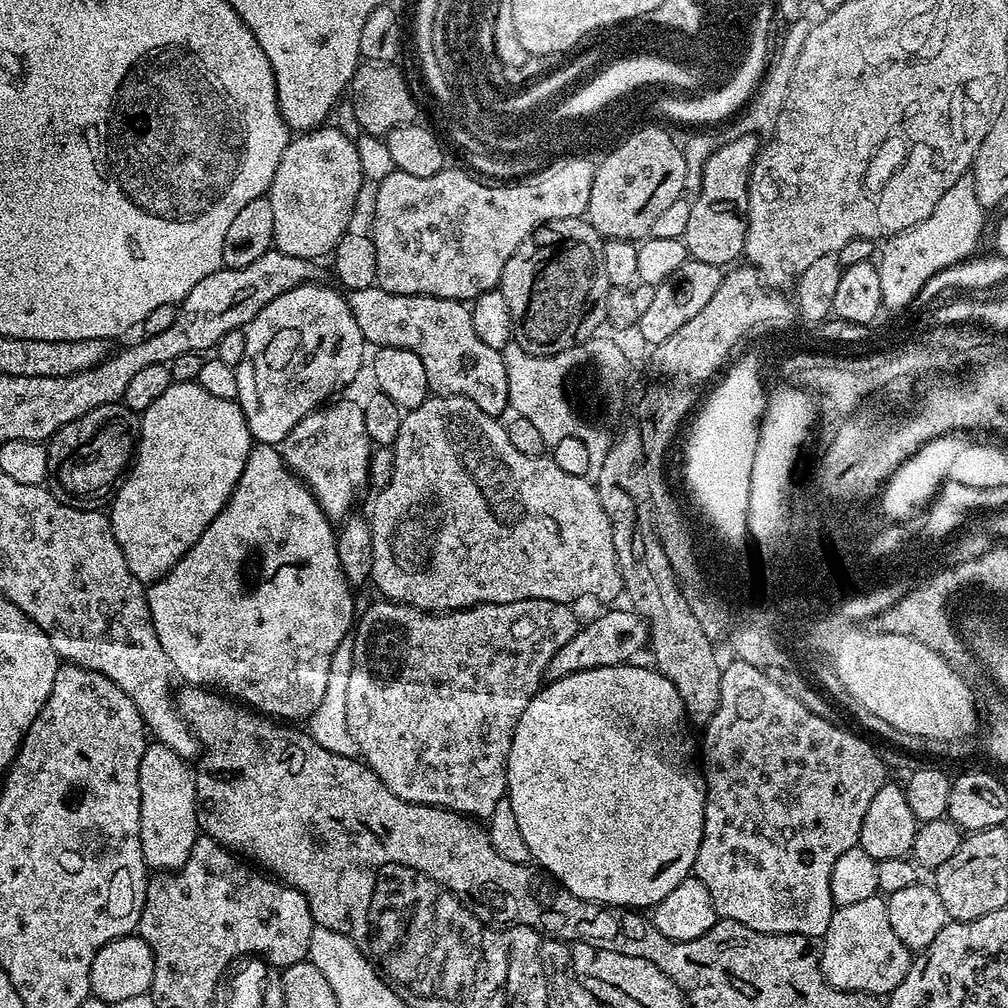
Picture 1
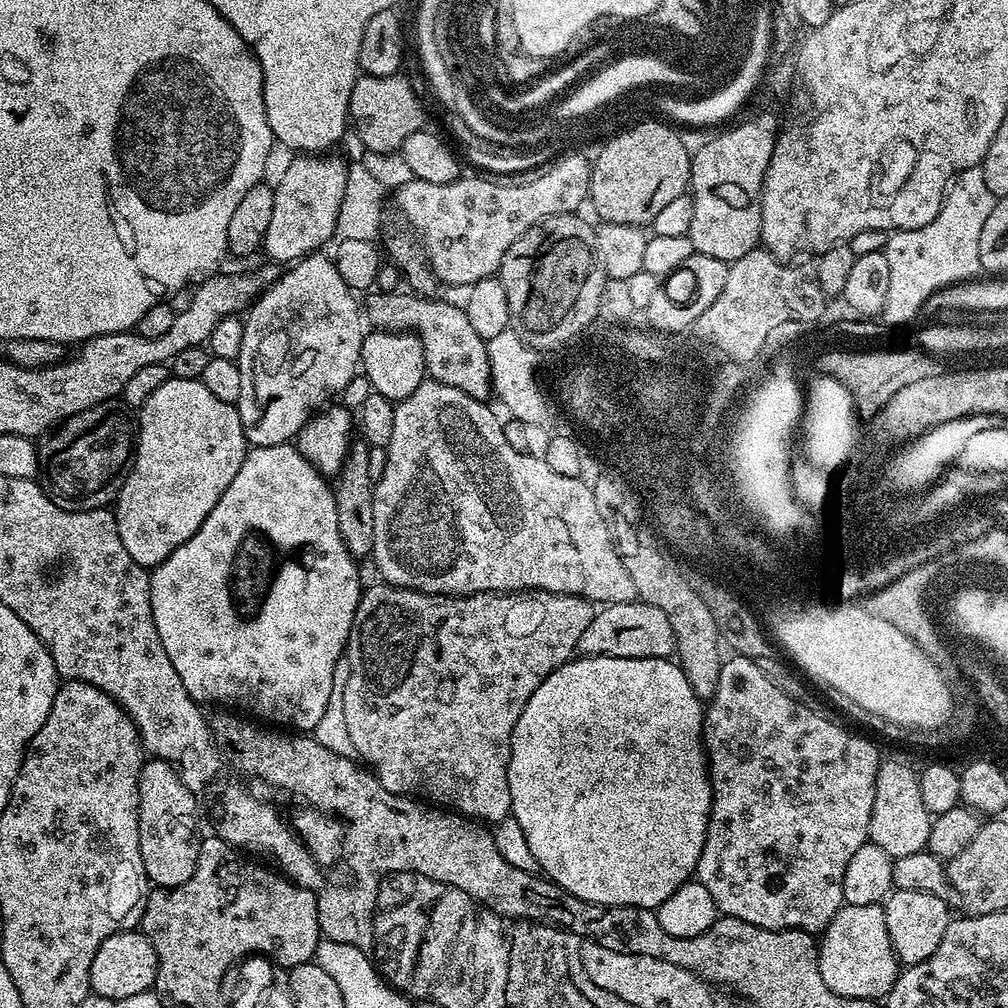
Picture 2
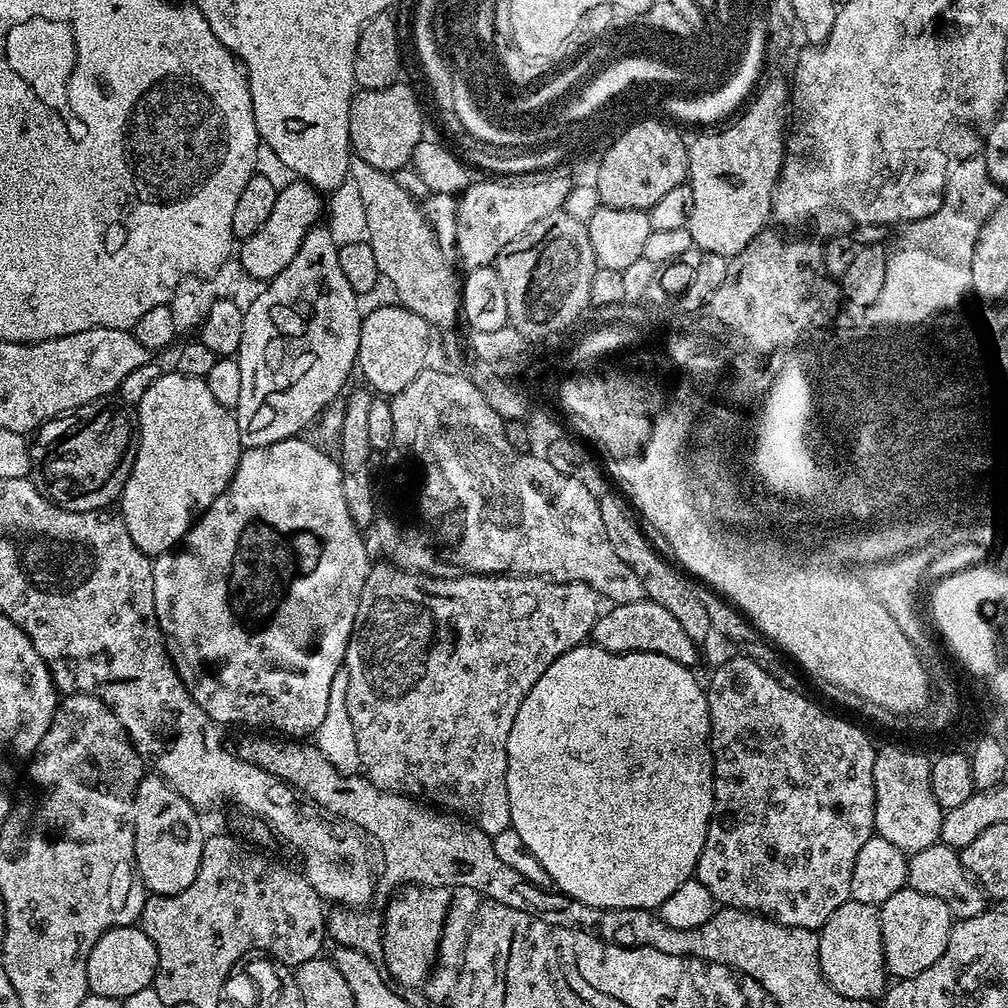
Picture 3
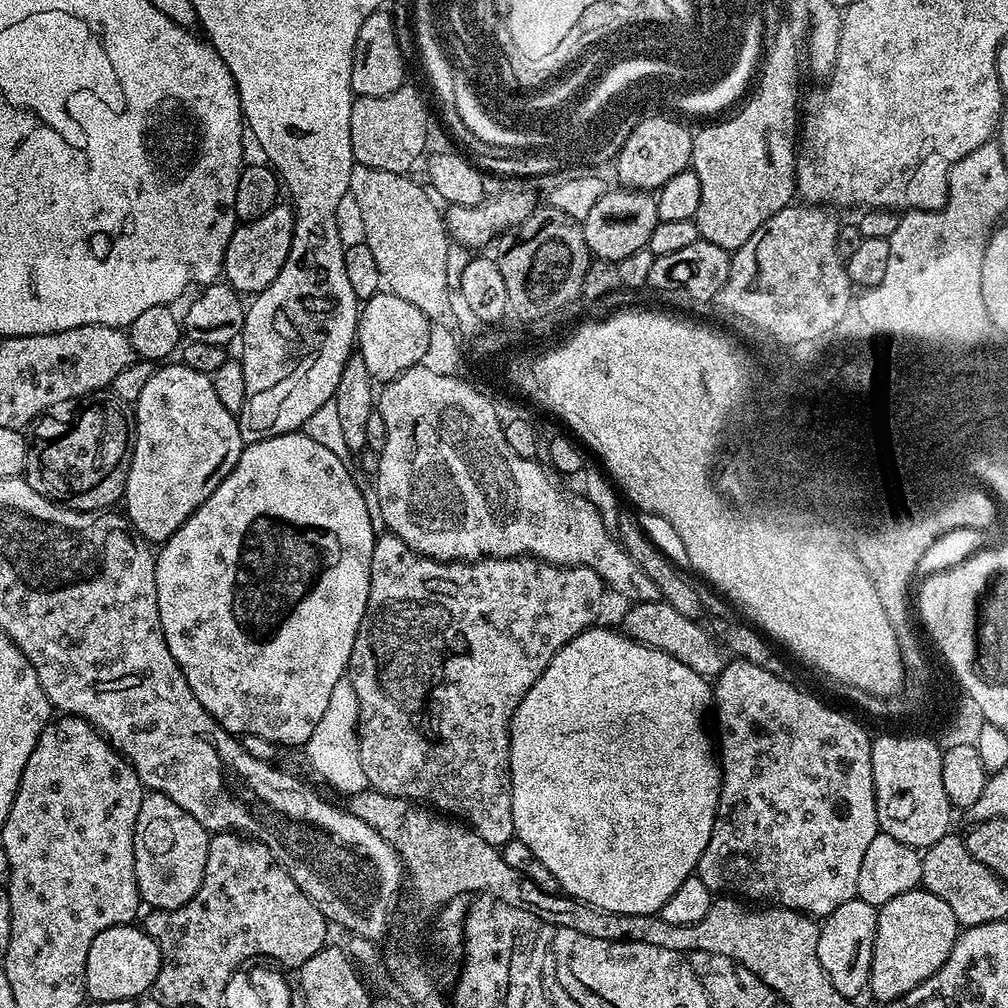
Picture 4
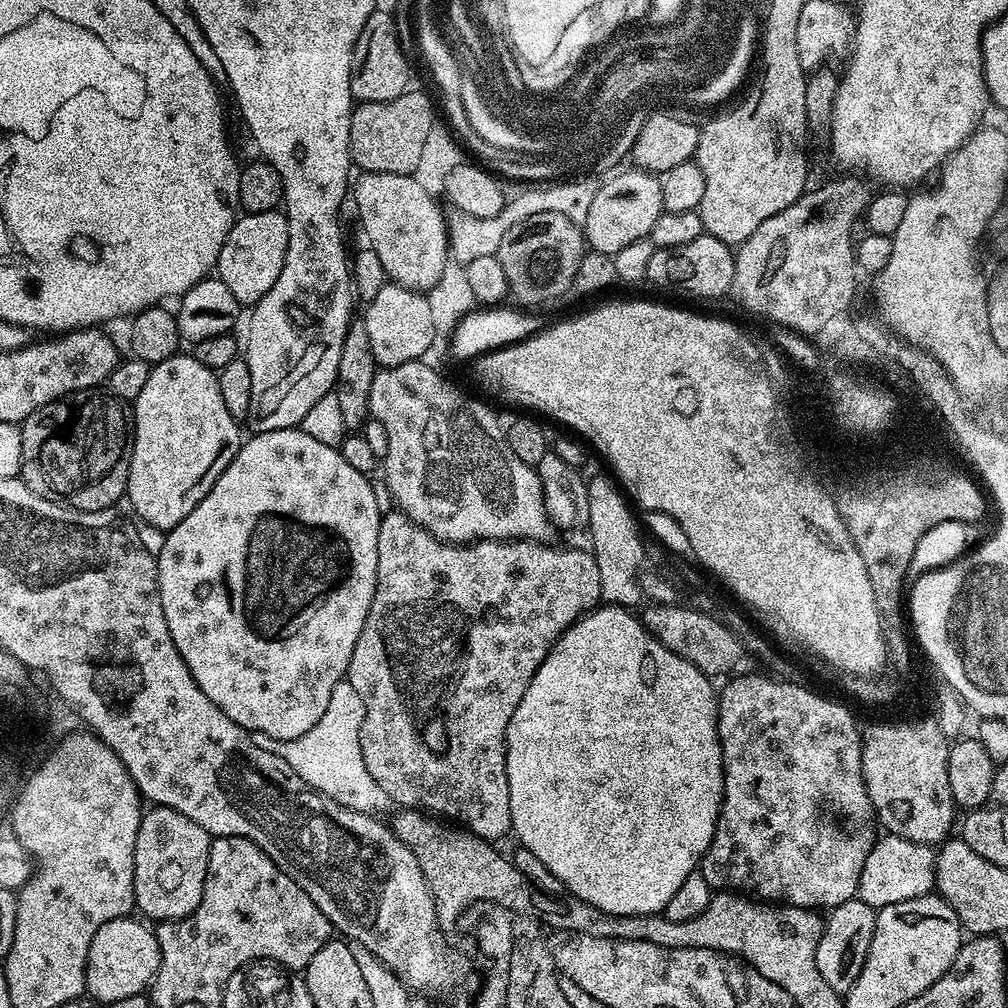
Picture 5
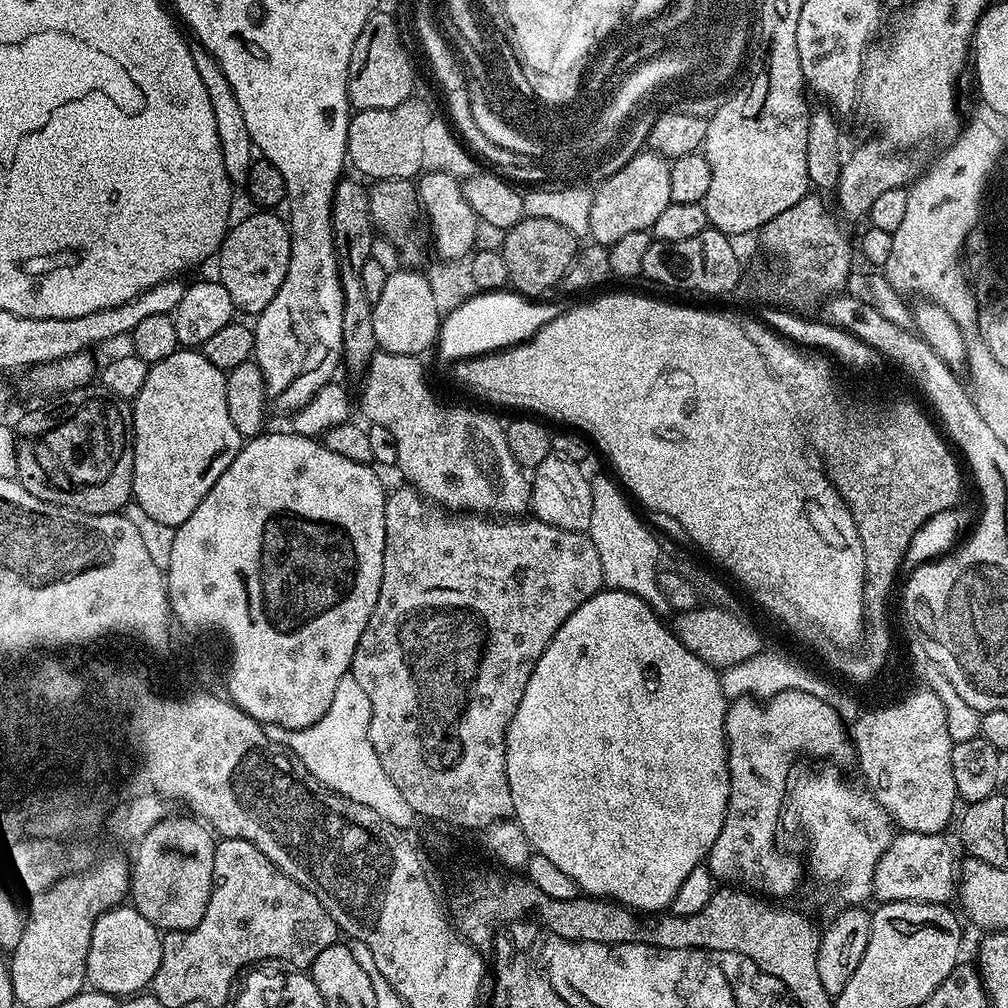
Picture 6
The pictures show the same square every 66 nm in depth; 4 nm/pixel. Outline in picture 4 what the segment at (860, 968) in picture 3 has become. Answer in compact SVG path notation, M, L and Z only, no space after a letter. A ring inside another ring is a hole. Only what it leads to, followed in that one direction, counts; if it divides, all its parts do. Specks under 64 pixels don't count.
M857 898L842 902L838 910L823 917L818 938L818 962L838 994L856 998L860 991L863 993L868 987L876 937L876 914L877 909L873 905Z

